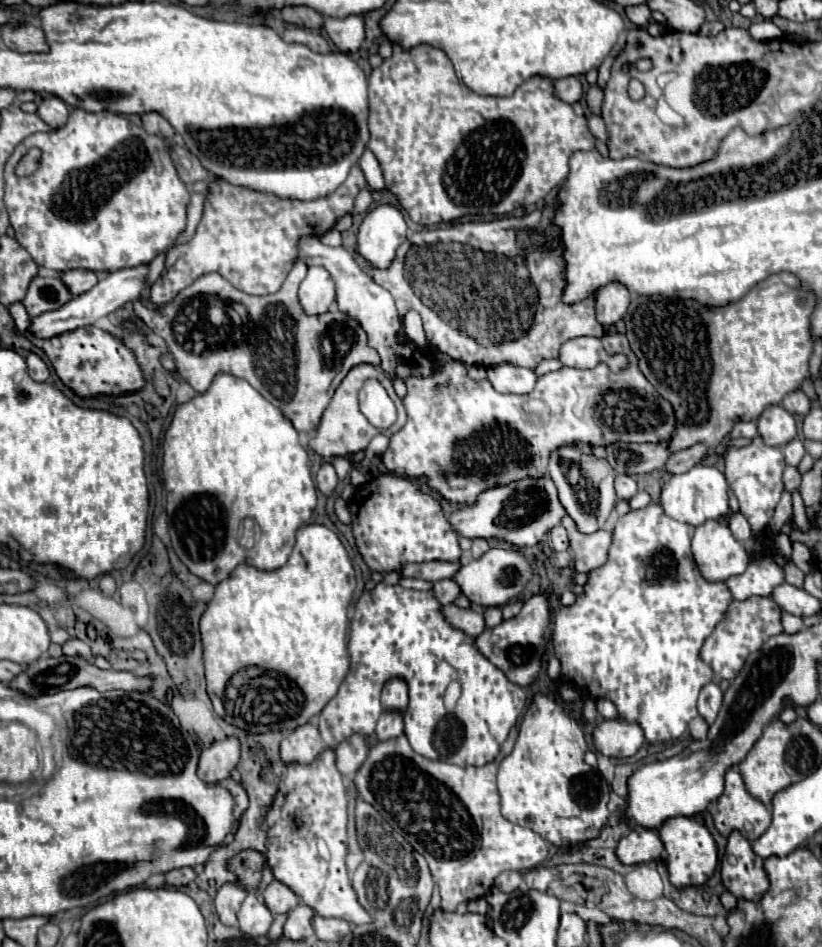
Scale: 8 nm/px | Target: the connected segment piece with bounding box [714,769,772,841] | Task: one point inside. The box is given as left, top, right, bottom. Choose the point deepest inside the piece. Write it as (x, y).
(735, 809)

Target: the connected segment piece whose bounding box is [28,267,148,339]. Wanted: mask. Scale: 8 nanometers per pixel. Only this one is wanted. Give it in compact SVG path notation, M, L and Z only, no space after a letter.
M130 267L130 269L122 269L122 271L114 271L114 273L108 273L108 275L102 275L100 281L86 293L78 295L78 297L72 297L66 305L62 305L58 311L48 311L48 313L42 313L38 317L32 317L30 321L30 327L28 331L34 335L34 337L40 337L40 339L52 339L56 335L62 335L62 333L68 333L68 331L74 331L78 327L86 327L86 325L94 325L98 319L110 315L112 311L116 311L118 307L122 307L124 303L136 299L142 289L144 289L144 281L146 281L146 273L148 273L148 267Z

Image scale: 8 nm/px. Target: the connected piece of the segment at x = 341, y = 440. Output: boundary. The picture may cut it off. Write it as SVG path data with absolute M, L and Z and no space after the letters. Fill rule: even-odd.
M364 363L364 365L356 365L356 367L352 367L352 371L344 377L344 381L342 381L340 387L336 389L336 393L334 393L330 405L326 407L326 411L324 411L324 415L322 415L322 421L320 421L318 429L314 431L314 435L312 435L312 439L310 439L310 449L314 449L316 453L320 453L322 457L350 457L350 455L354 455L354 453L364 451L364 449L368 447L368 443L372 441L374 435L378 435L378 433L392 435L392 433L396 433L398 429L402 429L404 423L406 423L406 411L404 411L402 399L394 393L392 381L384 375L384 371L382 371L380 367L366 365L366 363ZM366 379L376 379L376 381L384 383L384 389L388 391L390 399L396 403L398 419L396 419L396 425L392 425L390 429L380 431L380 429L372 427L372 425L368 423L368 419L366 419L366 417L360 413L360 409L358 409L358 391L360 391L360 387L362 387L362 383L364 383Z

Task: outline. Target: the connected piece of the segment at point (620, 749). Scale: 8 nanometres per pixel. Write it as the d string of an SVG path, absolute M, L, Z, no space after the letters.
M604 719L594 727L592 745L604 757L632 757L644 745L644 733L636 723Z

